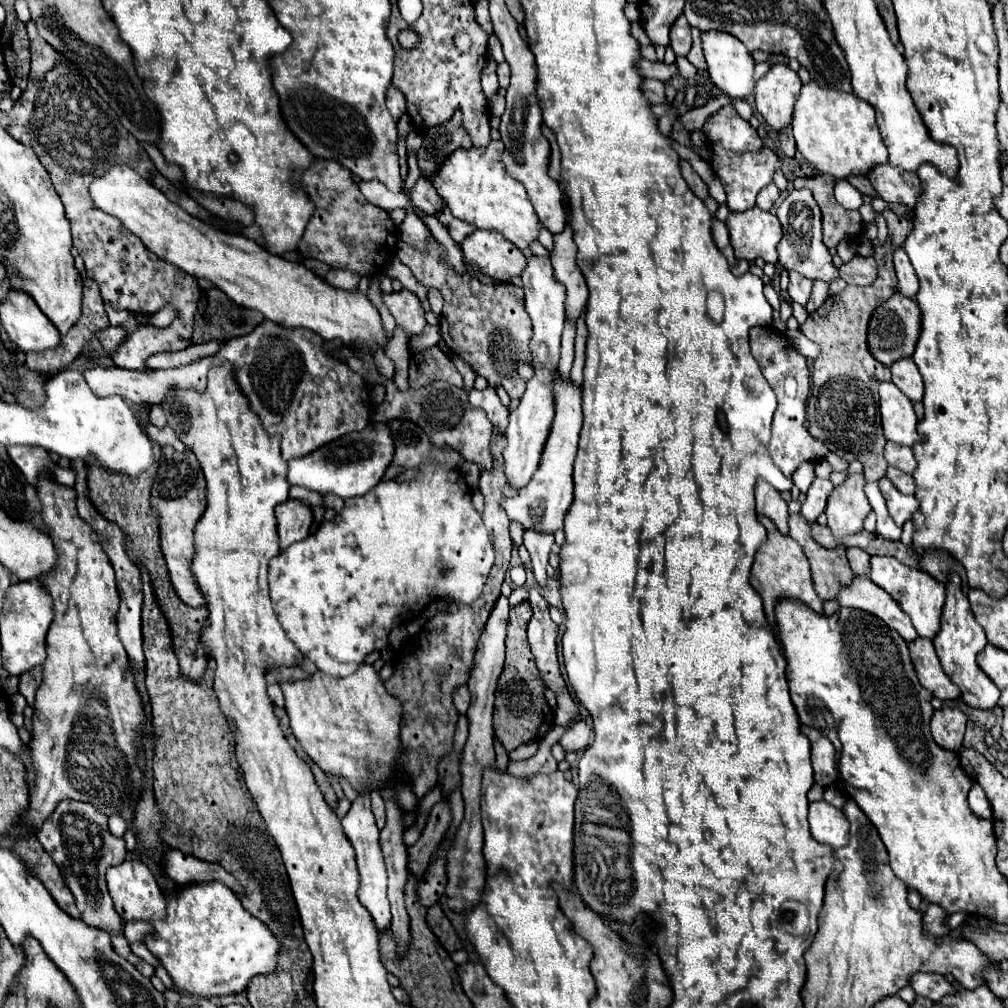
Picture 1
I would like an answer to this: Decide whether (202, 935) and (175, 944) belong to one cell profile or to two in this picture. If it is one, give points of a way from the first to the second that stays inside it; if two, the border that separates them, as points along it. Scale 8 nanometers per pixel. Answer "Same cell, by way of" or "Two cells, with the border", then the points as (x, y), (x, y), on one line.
Same cell, by way of (186, 946)

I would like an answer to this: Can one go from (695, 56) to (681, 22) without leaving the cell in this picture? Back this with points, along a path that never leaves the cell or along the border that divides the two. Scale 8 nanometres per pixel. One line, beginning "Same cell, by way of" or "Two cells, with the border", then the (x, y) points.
Two cells, with the border (686, 57), (692, 46), (692, 27)

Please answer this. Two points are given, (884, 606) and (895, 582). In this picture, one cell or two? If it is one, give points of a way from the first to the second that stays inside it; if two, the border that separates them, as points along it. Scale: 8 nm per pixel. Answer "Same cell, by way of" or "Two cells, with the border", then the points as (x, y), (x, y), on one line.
Two cells, with the border (868, 576), (899, 604), (899, 608), (903, 610), (904, 615), (911, 619), (918, 637)

